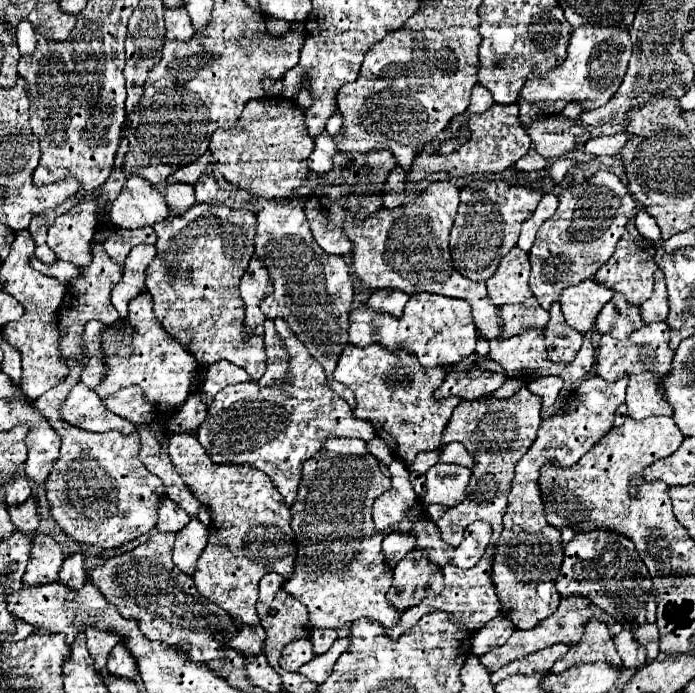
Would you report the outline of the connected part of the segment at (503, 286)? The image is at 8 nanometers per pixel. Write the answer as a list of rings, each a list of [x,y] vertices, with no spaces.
[[[515,246],[499,262],[495,276],[487,280],[491,302],[495,306],[501,306],[505,302],[525,302],[527,298],[533,296],[527,286],[527,280],[529,280],[527,254]]]

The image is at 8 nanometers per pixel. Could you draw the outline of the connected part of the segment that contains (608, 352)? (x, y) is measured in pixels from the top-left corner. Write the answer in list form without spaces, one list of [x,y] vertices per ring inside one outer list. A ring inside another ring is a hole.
[[[653,322],[633,332],[627,340],[615,340],[611,334],[601,334],[595,372],[605,380],[617,380],[623,374],[628,375],[629,386],[627,386],[625,404],[631,418],[643,420],[655,414],[671,416],[673,410],[663,400],[663,394],[657,388],[657,380],[669,372],[671,358],[673,358],[673,350],[669,348],[669,326],[665,322]]]

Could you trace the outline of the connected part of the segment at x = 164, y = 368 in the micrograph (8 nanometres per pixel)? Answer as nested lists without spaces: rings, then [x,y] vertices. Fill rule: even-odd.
[[[149,292],[139,294],[139,300],[131,302],[129,314],[119,326],[107,326],[103,330],[101,344],[105,376],[99,382],[99,388],[95,388],[101,400],[107,400],[109,392],[117,392],[123,386],[137,384],[143,388],[145,400],[153,404],[157,416],[171,418],[179,410],[179,406],[183,406],[189,396],[191,376],[195,374],[199,362],[177,340],[171,340],[163,326],[159,326],[159,320],[155,320],[153,314]]]

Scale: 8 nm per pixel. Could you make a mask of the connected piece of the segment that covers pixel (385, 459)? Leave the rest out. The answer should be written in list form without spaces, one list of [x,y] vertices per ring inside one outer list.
[[[373,438],[367,446],[369,446],[369,454],[373,454],[381,464],[385,464],[385,466],[389,466],[389,464],[391,464],[393,454],[389,452],[387,444],[385,444],[381,438]]]

